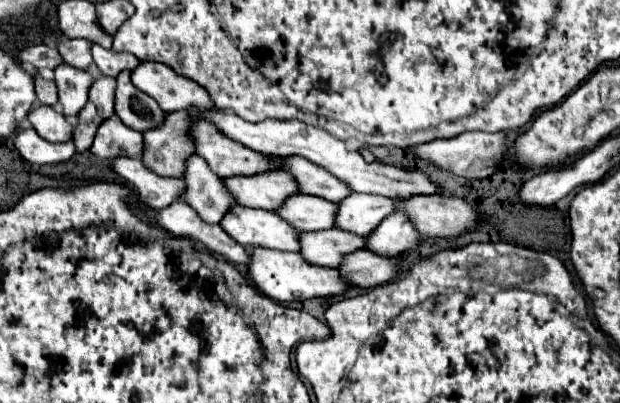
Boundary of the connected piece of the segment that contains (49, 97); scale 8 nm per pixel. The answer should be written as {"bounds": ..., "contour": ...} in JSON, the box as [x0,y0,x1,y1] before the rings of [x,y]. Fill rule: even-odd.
{"bounds":[34,74,58,106],"contour":[[[36,74],[34,84],[36,84],[36,96],[42,104],[54,106],[58,102],[58,90],[56,90],[56,84],[52,80],[44,80],[40,74]]]}

